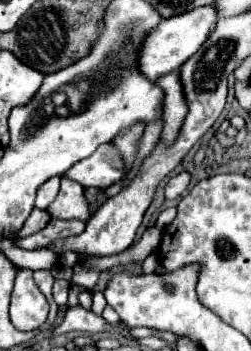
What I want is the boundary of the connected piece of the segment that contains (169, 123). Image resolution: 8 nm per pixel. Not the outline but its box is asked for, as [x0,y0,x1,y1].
[157,69,187,145]

